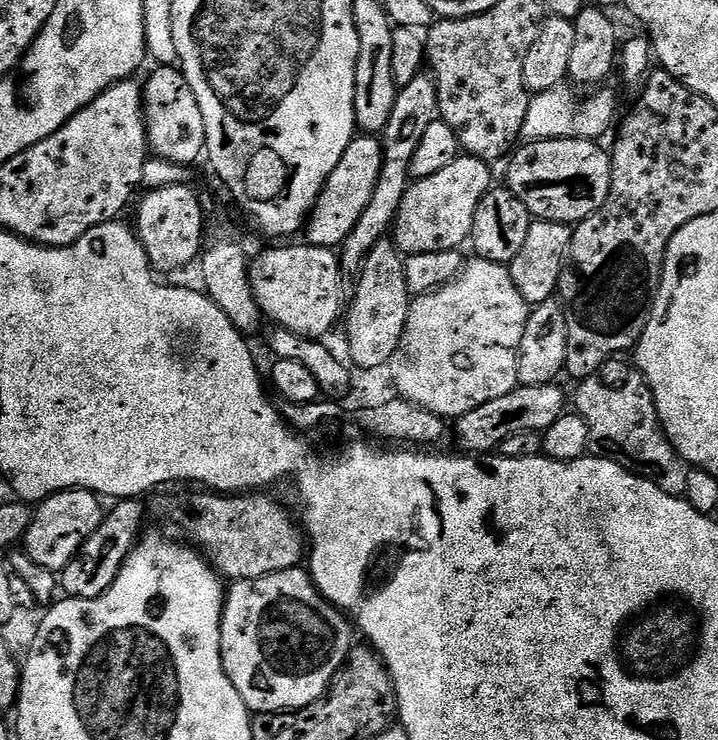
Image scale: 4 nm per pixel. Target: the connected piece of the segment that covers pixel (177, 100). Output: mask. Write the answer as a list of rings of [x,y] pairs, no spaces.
[[[160,66],[149,78],[144,90],[144,126],[148,129],[148,146],[153,157],[169,160],[170,163],[195,165],[195,160],[205,155],[206,122],[202,122],[202,106],[198,106],[198,98],[194,98],[194,90],[190,90],[190,82],[186,82],[184,73],[176,66]]]

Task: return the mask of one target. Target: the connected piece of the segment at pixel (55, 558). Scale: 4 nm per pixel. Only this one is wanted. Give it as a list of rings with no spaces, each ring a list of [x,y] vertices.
[[[85,488],[56,492],[47,500],[39,501],[38,507],[32,513],[28,533],[22,541],[23,551],[27,552],[30,558],[34,558],[38,566],[46,566],[46,570],[59,574],[76,557],[76,552],[87,542],[90,534],[98,530],[100,521],[106,515],[105,509],[100,509],[100,504],[101,497],[95,492],[87,492]]]

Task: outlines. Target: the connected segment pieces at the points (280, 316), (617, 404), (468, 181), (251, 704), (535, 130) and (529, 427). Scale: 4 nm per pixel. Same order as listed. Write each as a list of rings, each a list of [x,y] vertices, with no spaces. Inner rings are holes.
[[[304,242],[289,248],[268,248],[251,261],[248,281],[261,313],[267,319],[269,316],[273,325],[294,334],[318,340],[327,337],[336,319],[337,324],[341,319],[340,299],[345,299],[346,281],[340,273],[339,255],[331,248],[313,248]]]
[[[599,375],[588,376],[575,385],[574,408],[576,404],[575,411],[586,422],[586,426],[590,426],[590,449],[595,455],[622,465],[635,476],[654,482],[658,490],[683,498],[686,494],[689,465],[674,450],[660,425],[652,389],[643,376],[633,376],[633,380],[628,380],[617,388],[603,384]]]
[[[461,154],[457,156],[446,170],[438,170],[438,174],[430,174],[430,178],[409,183],[406,198],[402,198],[402,206],[394,221],[394,243],[401,253],[430,254],[438,250],[460,250],[469,243],[474,226],[474,214],[478,214],[478,202],[493,187],[492,172],[489,161],[479,160],[476,156]]]
[[[303,567],[266,574],[257,580],[238,580],[227,589],[224,597],[224,613],[222,614],[222,626],[220,627],[220,633],[222,634],[222,666],[226,670],[230,682],[234,682],[234,690],[238,690],[238,694],[242,694],[242,702],[246,702],[249,713],[295,712],[298,708],[305,708],[316,700],[320,700],[331,688],[332,679],[340,673],[341,668],[347,665],[348,655],[354,650],[352,632],[354,636],[353,621],[320,594],[314,586],[311,575]]]
[[[568,86],[551,88],[545,92],[537,92],[529,99],[526,122],[522,122],[520,131],[520,135],[525,141],[566,140],[569,138],[596,140],[611,126],[612,119],[616,116],[616,96],[608,89],[608,86],[593,91],[596,93],[586,97],[585,100],[579,100],[571,90],[573,91]]]
[[[559,383],[543,384],[542,386],[526,386],[520,384],[510,394],[502,394],[502,398],[494,398],[478,410],[470,410],[466,415],[459,417],[454,424],[454,436],[460,439],[459,451],[464,454],[492,454],[499,449],[506,438],[514,434],[538,432],[543,434],[558,418],[566,415],[570,400],[564,397],[564,392],[559,388]]]

